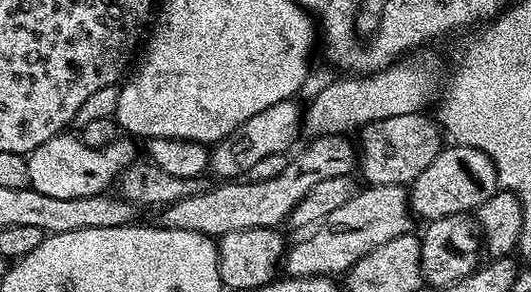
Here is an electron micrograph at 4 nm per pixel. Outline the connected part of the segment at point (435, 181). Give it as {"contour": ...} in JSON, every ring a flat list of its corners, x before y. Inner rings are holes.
{"contour":[[449,145,431,161,431,165,427,165,427,169,423,169,423,173,419,173,419,177,415,177,408,188,409,205,418,220,432,221,451,213,476,212,498,190,497,169,487,153]]}

